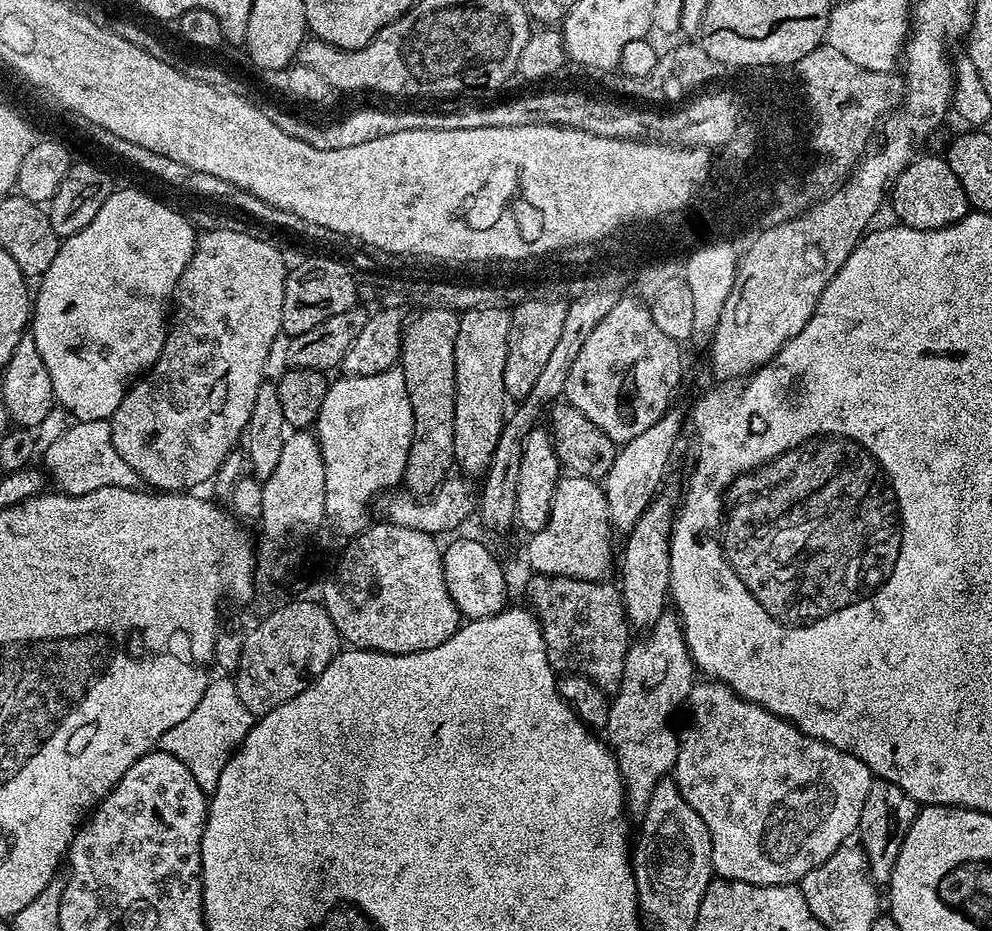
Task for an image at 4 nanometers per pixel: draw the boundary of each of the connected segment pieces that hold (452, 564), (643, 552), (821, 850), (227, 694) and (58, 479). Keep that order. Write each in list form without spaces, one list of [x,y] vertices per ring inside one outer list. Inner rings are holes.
[[[452,540],[442,548],[442,570],[446,578],[446,590],[450,590],[450,598],[460,611],[461,617],[468,620],[490,618],[505,611],[510,604],[504,568],[500,565],[499,558],[487,548],[489,545],[481,540]]]
[[[657,495],[650,506],[636,520],[632,531],[627,533],[628,542],[624,546],[624,569],[618,587],[624,593],[624,609],[628,615],[629,625],[633,629],[647,630],[660,616],[665,615],[664,603],[669,603],[670,556],[672,546],[672,526],[678,511],[677,501],[670,497]]]
[[[711,678],[703,682],[705,684],[693,683],[692,692],[688,696],[686,705],[688,725],[685,726],[684,732],[682,728],[679,733],[680,749],[676,759],[674,779],[676,785],[680,787],[683,798],[697,811],[709,828],[713,844],[713,873],[722,880],[741,880],[751,884],[795,884],[806,874],[820,868],[822,862],[826,862],[826,858],[833,856],[838,849],[845,847],[844,839],[852,831],[855,833],[859,829],[862,805],[866,802],[866,794],[870,794],[870,786],[874,779],[872,771],[868,769],[866,762],[854,758],[854,754],[838,750],[824,740],[815,740],[814,737],[807,736],[801,728],[797,728],[790,721],[776,716],[760,704],[737,696],[727,684]]]
[[[209,679],[206,690],[194,706],[193,712],[178,726],[170,726],[166,734],[162,734],[158,745],[159,751],[174,754],[178,762],[186,762],[186,770],[194,774],[194,782],[202,786],[202,790],[211,794],[218,786],[218,778],[226,766],[226,762],[234,755],[237,748],[252,729],[254,717],[246,706],[242,706],[242,698],[238,698],[235,679]]]
[[[78,420],[69,423],[66,434],[61,434],[50,446],[42,449],[43,471],[57,489],[66,496],[90,494],[90,490],[102,490],[102,486],[140,488],[138,473],[122,460],[122,454],[114,450],[112,425],[107,420]]]

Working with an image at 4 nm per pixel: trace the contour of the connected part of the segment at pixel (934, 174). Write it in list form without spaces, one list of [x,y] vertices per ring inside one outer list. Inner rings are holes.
[[[943,155],[919,156],[905,165],[900,177],[891,185],[890,204],[892,200],[892,208],[896,211],[895,219],[903,222],[908,228],[925,230],[957,224],[970,211],[966,190],[962,190],[962,182],[958,182],[954,170],[950,170]]]

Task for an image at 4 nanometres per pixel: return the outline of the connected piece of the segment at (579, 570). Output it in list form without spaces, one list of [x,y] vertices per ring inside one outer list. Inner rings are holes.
[[[568,474],[556,486],[552,499],[552,510],[546,526],[531,533],[528,544],[528,564],[533,573],[541,576],[574,576],[579,580],[603,581],[612,572],[612,517],[608,515],[608,499],[604,489],[588,476]]]

